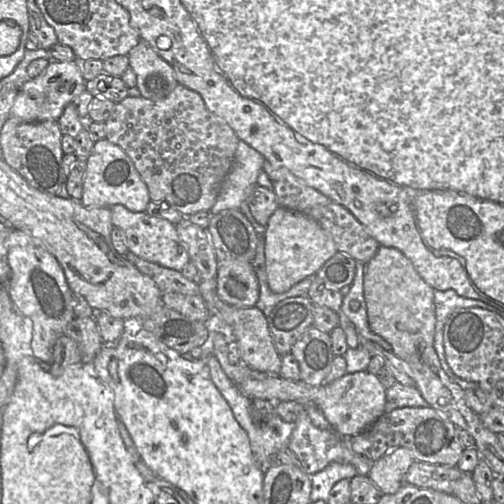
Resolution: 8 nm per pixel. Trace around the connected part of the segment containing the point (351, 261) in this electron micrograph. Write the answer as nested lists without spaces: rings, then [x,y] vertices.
[[[337,251],[321,269],[316,277],[331,290],[340,290],[342,287],[351,286],[356,273],[356,260],[350,255]]]

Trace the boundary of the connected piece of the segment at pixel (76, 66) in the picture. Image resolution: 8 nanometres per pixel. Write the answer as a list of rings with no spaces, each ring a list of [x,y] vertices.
[[[50,61],[48,67],[37,77],[28,79],[17,94],[10,117],[23,122],[58,121],[65,107],[86,90],[81,62]]]

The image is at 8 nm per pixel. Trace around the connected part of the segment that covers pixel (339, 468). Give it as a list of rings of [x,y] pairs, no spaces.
[[[331,463],[322,471],[317,472],[311,477],[312,488],[310,494],[310,502],[319,500],[328,501],[332,487],[342,479],[351,480],[357,475],[354,466],[350,464]]]

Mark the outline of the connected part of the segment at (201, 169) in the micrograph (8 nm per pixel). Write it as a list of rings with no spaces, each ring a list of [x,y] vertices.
[[[179,84],[163,99],[128,96],[115,104],[105,122],[105,133],[105,138],[118,145],[133,161],[148,188],[150,199],[155,203],[169,204],[184,217],[199,211],[210,211],[233,165],[240,140],[227,122],[207,108],[197,92]]]

